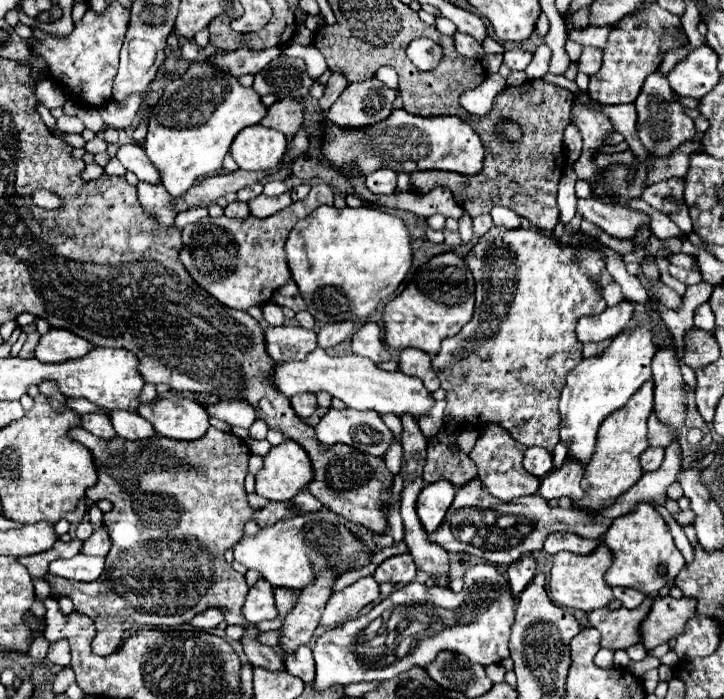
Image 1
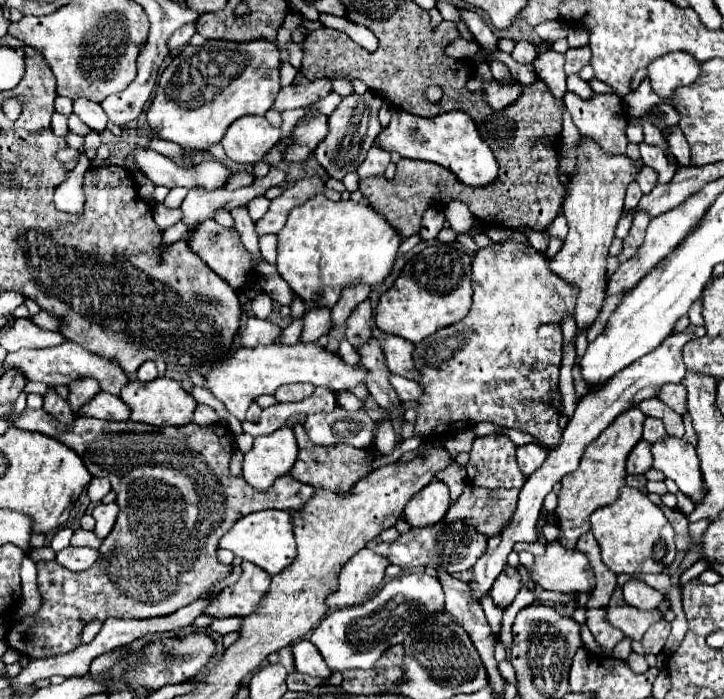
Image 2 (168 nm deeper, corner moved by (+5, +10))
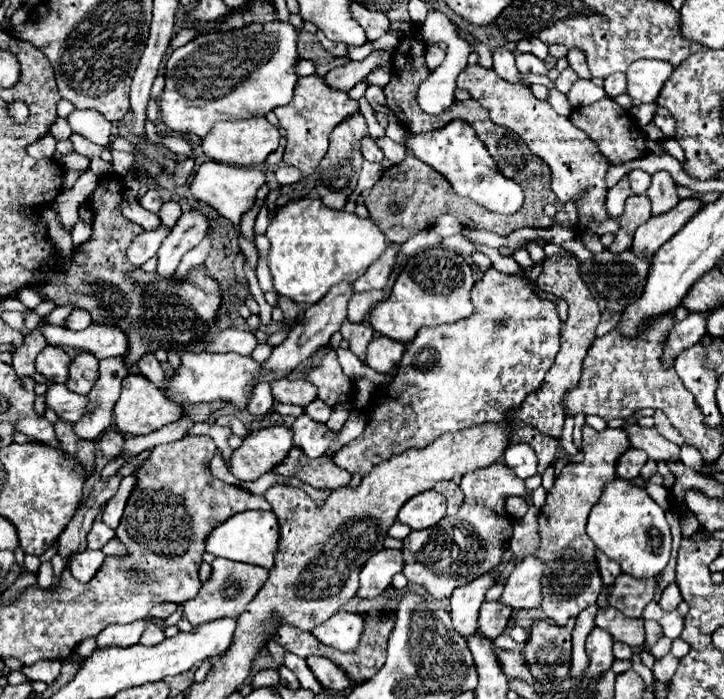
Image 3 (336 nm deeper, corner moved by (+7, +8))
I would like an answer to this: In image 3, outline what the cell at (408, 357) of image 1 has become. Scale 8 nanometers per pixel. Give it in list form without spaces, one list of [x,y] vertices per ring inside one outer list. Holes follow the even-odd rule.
[[[375,336],[367,348],[365,364],[377,372],[389,374],[393,368],[399,366],[403,352],[405,352],[403,344],[397,344],[395,340],[386,336]]]

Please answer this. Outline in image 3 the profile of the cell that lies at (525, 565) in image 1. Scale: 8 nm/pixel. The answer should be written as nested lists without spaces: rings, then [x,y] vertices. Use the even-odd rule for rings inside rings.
[[[483,602],[479,612],[479,632],[489,640],[495,640],[505,632],[507,622],[511,618],[511,608],[505,608],[501,602]]]

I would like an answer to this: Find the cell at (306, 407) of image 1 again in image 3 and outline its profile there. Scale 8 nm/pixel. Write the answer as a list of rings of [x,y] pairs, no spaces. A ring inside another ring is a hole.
[[[281,378],[271,382],[271,392],[277,402],[307,406],[317,396],[317,388],[303,378]]]

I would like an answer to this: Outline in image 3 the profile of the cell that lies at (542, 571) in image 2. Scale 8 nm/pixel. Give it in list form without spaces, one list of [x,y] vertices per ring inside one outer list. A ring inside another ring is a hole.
[[[525,556],[525,560],[507,578],[499,600],[511,608],[539,608],[543,574],[545,564],[541,564],[535,556]]]

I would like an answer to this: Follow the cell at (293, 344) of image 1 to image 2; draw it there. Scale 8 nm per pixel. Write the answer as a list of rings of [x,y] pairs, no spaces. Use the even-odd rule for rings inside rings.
[[[251,316],[247,320],[247,326],[241,330],[241,346],[261,346],[261,344],[273,344],[281,334],[281,328],[271,324],[269,320],[259,320]]]

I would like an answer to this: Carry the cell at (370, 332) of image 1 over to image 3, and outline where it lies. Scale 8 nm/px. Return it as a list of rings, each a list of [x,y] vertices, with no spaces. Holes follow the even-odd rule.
[[[369,290],[369,292],[357,292],[351,296],[349,300],[349,314],[347,320],[349,322],[363,322],[365,316],[373,310],[373,306],[383,300],[385,292],[383,290]]]

